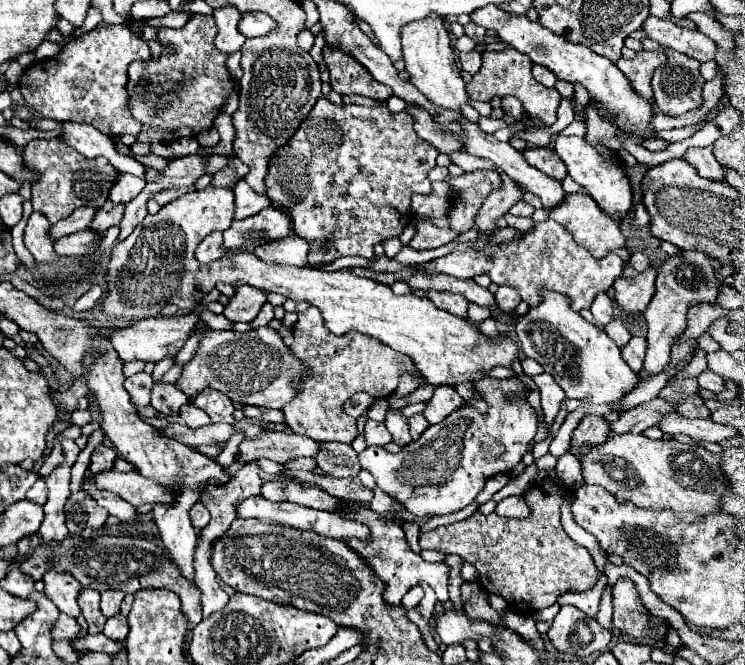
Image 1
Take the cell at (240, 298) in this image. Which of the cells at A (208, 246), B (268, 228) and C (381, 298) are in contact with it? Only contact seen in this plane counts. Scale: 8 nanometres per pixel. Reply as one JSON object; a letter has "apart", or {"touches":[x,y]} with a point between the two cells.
{"A":"apart","B":"apart","C":{"touches":[256,288]}}

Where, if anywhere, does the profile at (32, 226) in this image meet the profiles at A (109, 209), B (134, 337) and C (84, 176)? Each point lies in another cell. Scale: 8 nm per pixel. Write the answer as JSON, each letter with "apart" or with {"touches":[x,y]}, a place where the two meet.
{"A":"apart","B":"apart","C":{"touches":[43,214]}}

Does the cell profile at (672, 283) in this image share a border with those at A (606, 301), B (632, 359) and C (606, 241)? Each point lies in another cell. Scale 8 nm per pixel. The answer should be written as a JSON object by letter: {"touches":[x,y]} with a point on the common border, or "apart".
{"A":"apart","B":{"touches":[645,352]},"C":"apart"}

